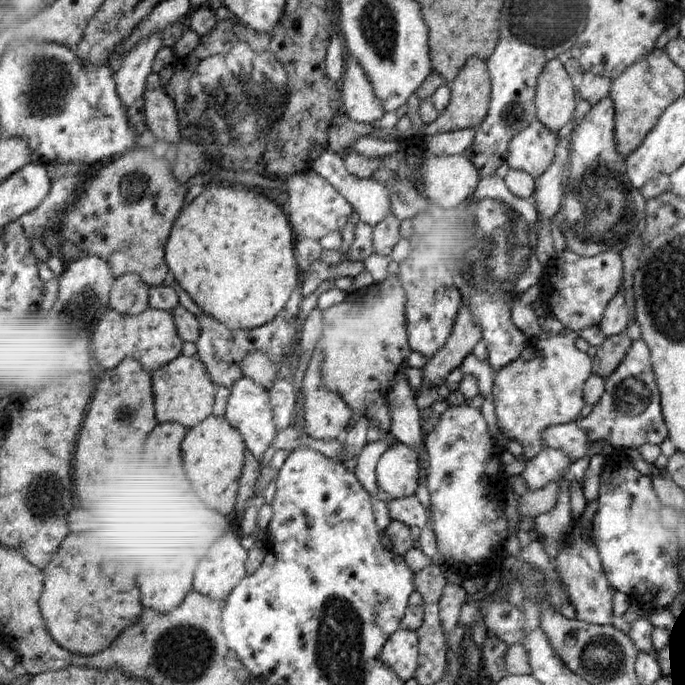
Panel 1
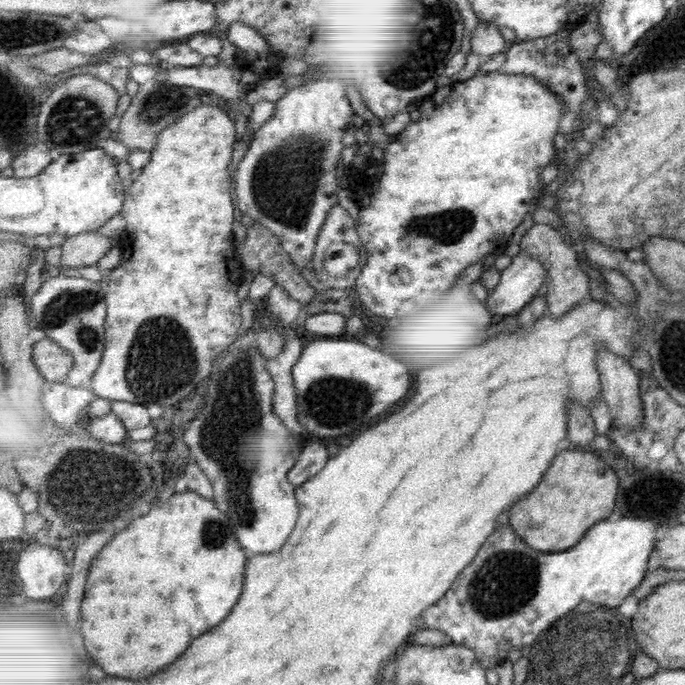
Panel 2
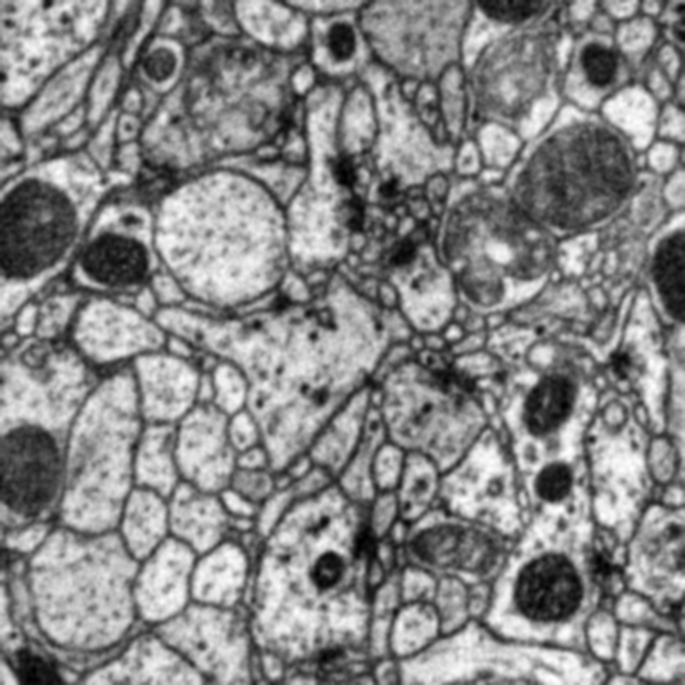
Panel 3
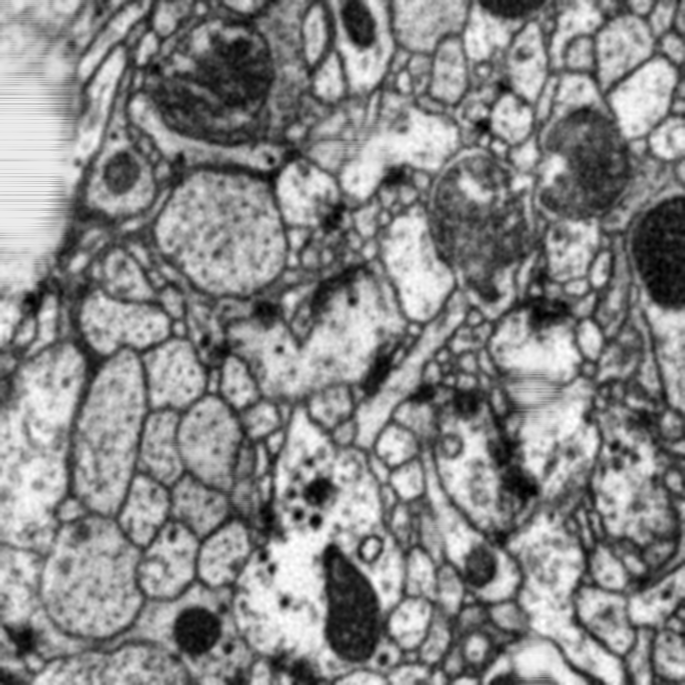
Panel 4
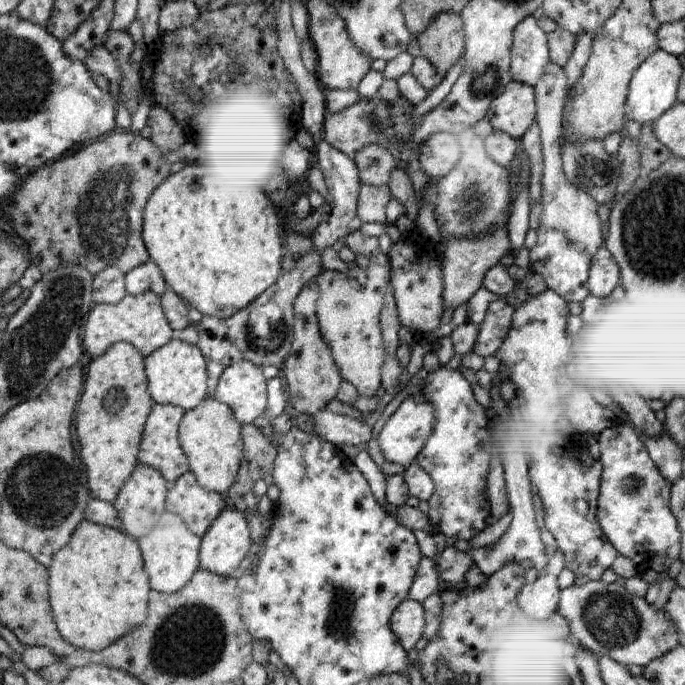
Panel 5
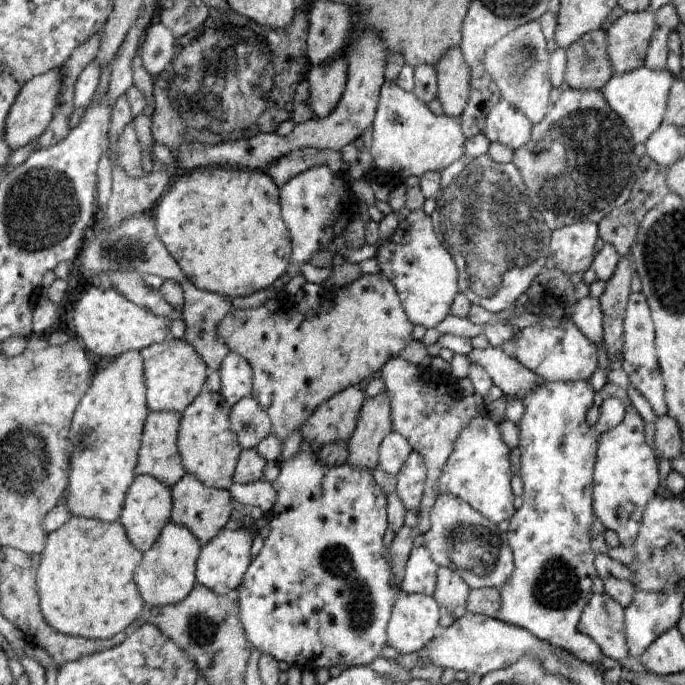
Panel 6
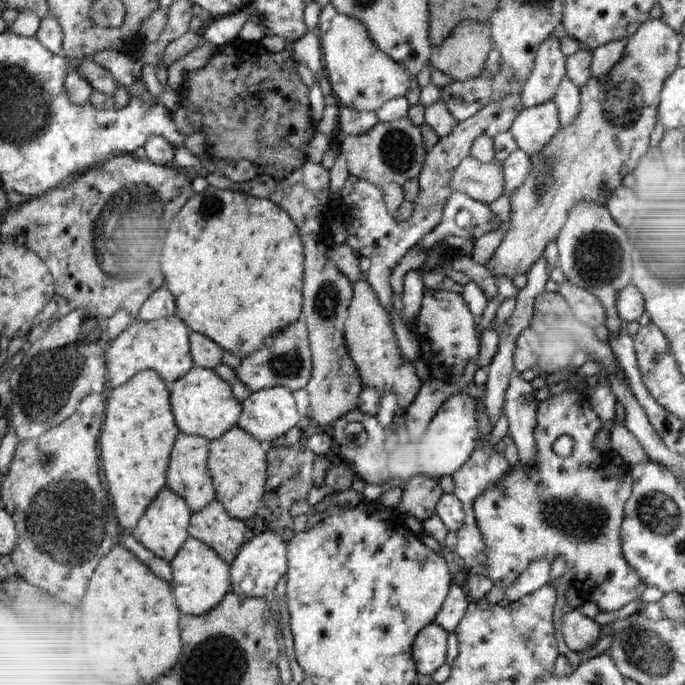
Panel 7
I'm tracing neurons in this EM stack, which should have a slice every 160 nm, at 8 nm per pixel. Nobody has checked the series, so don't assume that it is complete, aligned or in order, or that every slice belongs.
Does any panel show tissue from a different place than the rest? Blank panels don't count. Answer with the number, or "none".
2

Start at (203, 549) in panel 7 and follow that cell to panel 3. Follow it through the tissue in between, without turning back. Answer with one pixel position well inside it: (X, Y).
(163, 590)

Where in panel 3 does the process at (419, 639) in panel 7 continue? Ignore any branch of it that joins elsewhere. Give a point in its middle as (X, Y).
(417, 625)

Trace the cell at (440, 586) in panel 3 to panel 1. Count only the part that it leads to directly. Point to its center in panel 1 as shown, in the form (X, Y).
(451, 603)

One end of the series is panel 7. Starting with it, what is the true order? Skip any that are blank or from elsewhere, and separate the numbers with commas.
7, 5, 1, 4, 6, 3

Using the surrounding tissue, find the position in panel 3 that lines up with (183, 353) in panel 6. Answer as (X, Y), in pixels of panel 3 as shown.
(181, 362)

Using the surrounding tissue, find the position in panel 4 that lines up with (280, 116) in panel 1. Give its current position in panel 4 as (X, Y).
(257, 94)

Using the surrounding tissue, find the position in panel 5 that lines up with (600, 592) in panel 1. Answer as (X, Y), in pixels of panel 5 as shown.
(604, 550)

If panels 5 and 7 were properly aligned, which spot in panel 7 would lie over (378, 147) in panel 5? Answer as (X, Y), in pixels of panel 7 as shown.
(400, 172)

